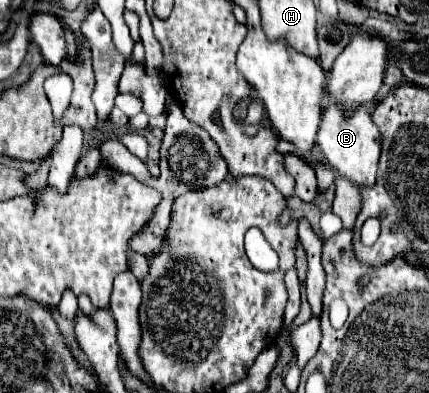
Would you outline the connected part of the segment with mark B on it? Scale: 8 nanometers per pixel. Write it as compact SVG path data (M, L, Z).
M329 104L321 114L317 144L325 154L327 164L343 178L351 180L357 186L373 186L377 174L377 162L381 154L381 134L371 122L369 106L355 108L349 116L343 114L341 104Z

